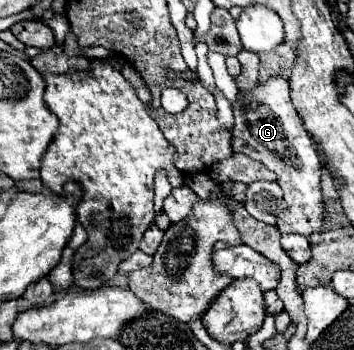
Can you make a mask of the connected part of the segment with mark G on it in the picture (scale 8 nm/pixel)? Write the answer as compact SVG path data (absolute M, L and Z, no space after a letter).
M271 76L265 84L257 82L251 92L239 92L237 100L233 102L233 114L233 152L241 152L255 160L267 162L269 170L277 174L277 182L283 188L285 208L277 216L279 232L301 234L305 238L309 238L313 232L323 232L323 220L327 212L319 184L321 164L315 152L315 142L303 128L303 122L289 98L289 82L283 76Z

